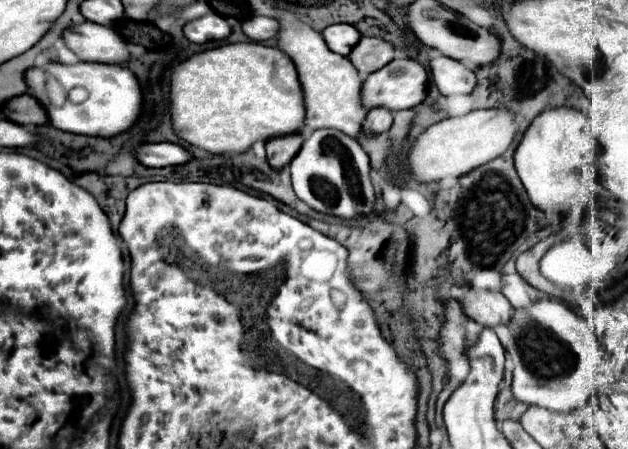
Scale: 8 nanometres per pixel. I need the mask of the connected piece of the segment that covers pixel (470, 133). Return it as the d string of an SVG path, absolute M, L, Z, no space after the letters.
M508 108L474 110L464 116L446 118L422 132L410 150L410 178L418 182L440 182L448 176L464 176L498 156L514 142L518 120Z

